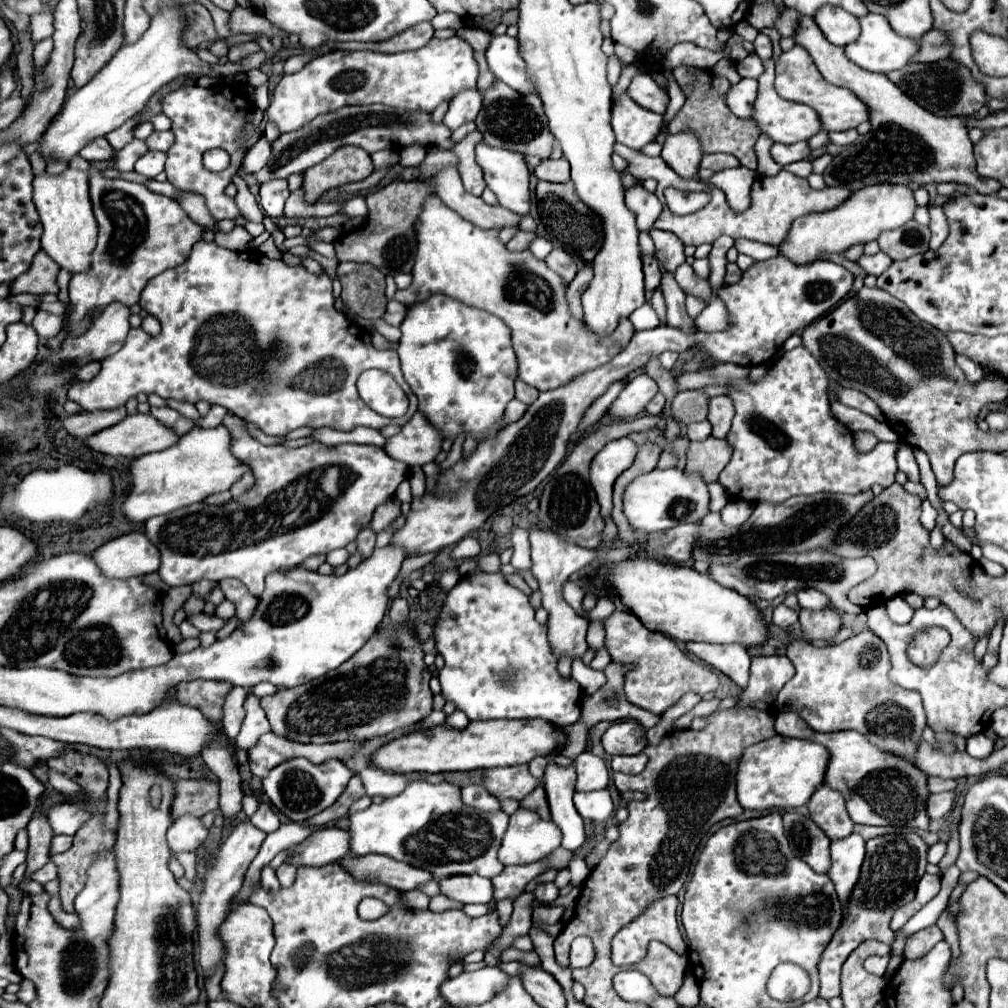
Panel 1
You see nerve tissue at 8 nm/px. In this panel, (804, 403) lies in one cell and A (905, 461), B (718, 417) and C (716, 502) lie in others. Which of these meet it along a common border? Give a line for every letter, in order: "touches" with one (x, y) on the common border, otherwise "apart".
A: touches (896, 456)
B: touches (733, 415)
C: touches (725, 488)

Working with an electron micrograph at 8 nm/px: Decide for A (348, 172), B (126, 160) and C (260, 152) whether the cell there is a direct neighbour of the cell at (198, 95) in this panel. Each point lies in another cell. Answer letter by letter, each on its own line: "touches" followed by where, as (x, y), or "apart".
A: apart
B: apart
C: touches (242, 158)

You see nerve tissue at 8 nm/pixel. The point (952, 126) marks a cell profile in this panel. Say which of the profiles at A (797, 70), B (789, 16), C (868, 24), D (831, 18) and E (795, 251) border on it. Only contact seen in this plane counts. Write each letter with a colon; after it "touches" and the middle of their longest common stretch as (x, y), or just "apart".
A: touches (832, 82)
B: touches (797, 27)
C: touches (859, 65)
D: touches (825, 36)
E: touches (882, 183)

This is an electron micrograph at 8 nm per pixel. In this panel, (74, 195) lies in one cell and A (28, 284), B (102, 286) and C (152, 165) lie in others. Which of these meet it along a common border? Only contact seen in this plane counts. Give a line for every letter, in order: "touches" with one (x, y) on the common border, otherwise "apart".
A: touches (51, 258)
B: touches (97, 226)
C: apart

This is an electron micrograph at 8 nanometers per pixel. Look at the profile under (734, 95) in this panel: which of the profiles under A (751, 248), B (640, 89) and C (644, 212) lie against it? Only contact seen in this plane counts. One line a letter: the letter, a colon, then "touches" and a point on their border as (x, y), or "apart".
A: apart
B: apart
C: apart

